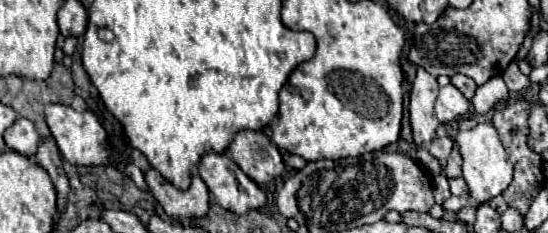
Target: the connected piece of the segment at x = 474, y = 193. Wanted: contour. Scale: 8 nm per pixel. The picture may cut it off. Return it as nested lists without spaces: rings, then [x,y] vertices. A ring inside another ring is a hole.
[[[483,122],[483,124],[477,124],[471,130],[459,132],[457,138],[455,138],[455,142],[461,146],[463,178],[467,182],[467,194],[463,194],[463,196],[451,196],[449,200],[443,202],[443,208],[445,210],[453,210],[453,212],[461,210],[463,206],[477,208],[477,206],[489,202],[491,198],[499,196],[511,184],[511,178],[513,178],[513,164],[509,162],[509,156],[503,150],[499,134],[491,126],[491,122]]]

